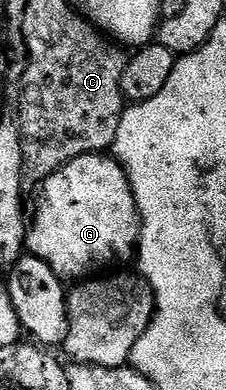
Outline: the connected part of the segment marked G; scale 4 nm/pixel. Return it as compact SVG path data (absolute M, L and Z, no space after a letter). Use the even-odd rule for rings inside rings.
M102 152L99 154L84 154L83 156L79 156L75 160L71 160L66 166L63 168L59 168L59 172L55 172L50 178L46 180L46 182L40 183L39 190L41 190L41 195L37 198L37 215L32 215L31 218L31 225L28 227L27 230L27 250L30 255L34 258L38 258L39 260L43 260L44 262L49 265L50 268L52 268L55 273L57 274L57 277L62 280L70 280L69 278L73 278L72 280L85 280L88 279L90 276L97 276L100 275L102 272L108 271L110 268L108 266L113 266L117 262L117 254L121 258L129 258L138 253L139 247L141 245L141 214L137 210L137 201L135 200L135 196L133 195L133 189L131 188L131 184L129 183L129 178L125 174L125 169L121 167L121 163L117 161L116 157L110 156L108 153Z

